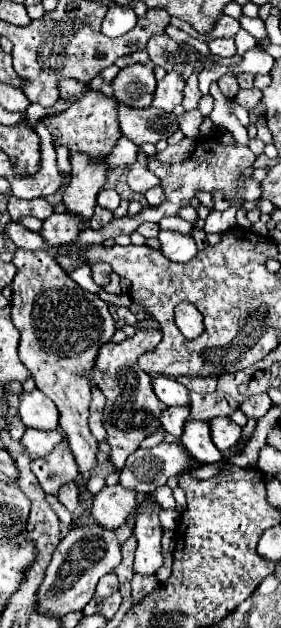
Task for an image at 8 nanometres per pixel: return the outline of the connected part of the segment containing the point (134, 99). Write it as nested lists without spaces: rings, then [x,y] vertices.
[[[131,64],[123,68],[111,82],[113,98],[129,108],[151,106],[155,92],[155,74],[151,66]]]

